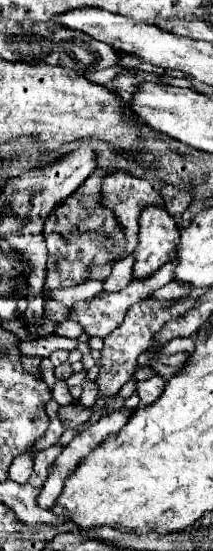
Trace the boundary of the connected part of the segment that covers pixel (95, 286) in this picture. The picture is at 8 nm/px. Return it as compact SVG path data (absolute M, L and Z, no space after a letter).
M89 280L84 284L78 286L72 286L63 289L56 289L46 292L43 290L44 300L47 301L48 297L50 300L61 302L69 307L96 294L100 293L103 289L103 281Z

